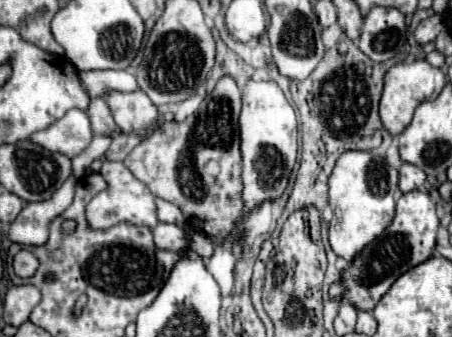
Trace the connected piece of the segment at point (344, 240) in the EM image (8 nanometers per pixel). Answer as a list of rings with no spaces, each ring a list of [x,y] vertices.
[[[345,151],[329,177],[329,205],[335,213],[329,223],[331,249],[351,261],[371,241],[375,241],[395,217],[395,191],[397,171],[385,163],[379,155],[369,151]]]

